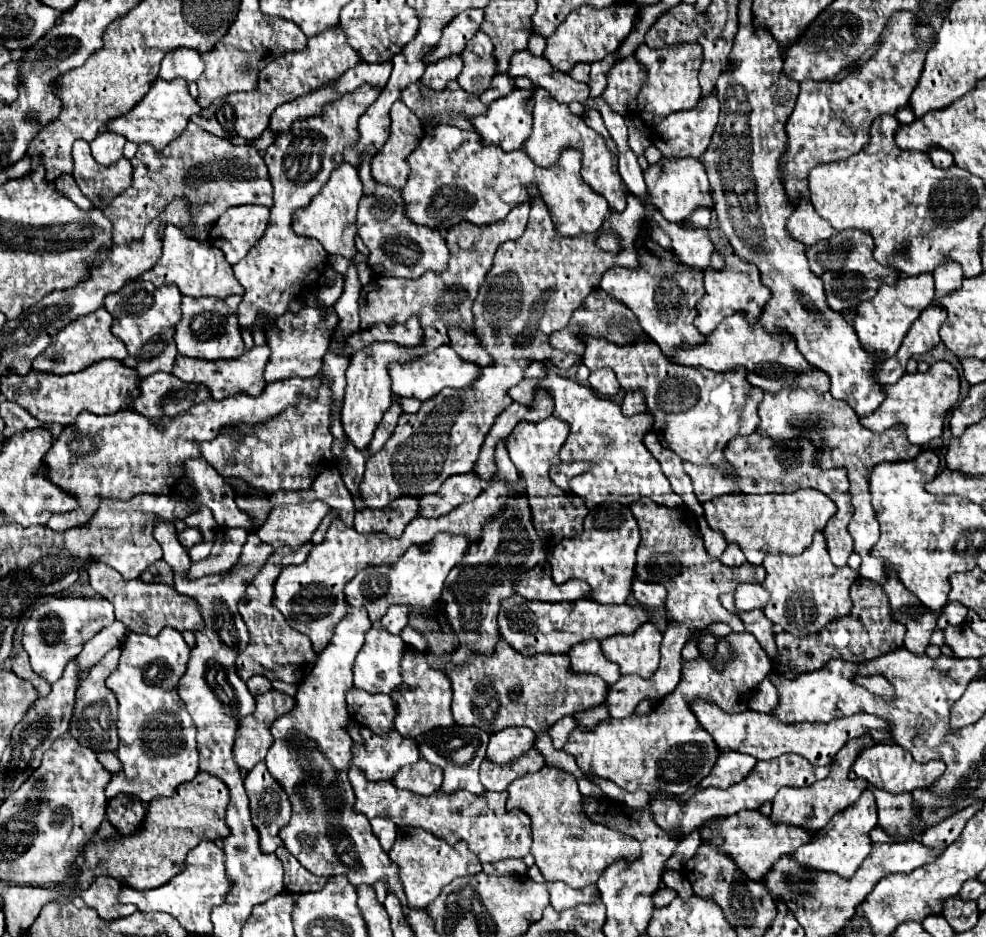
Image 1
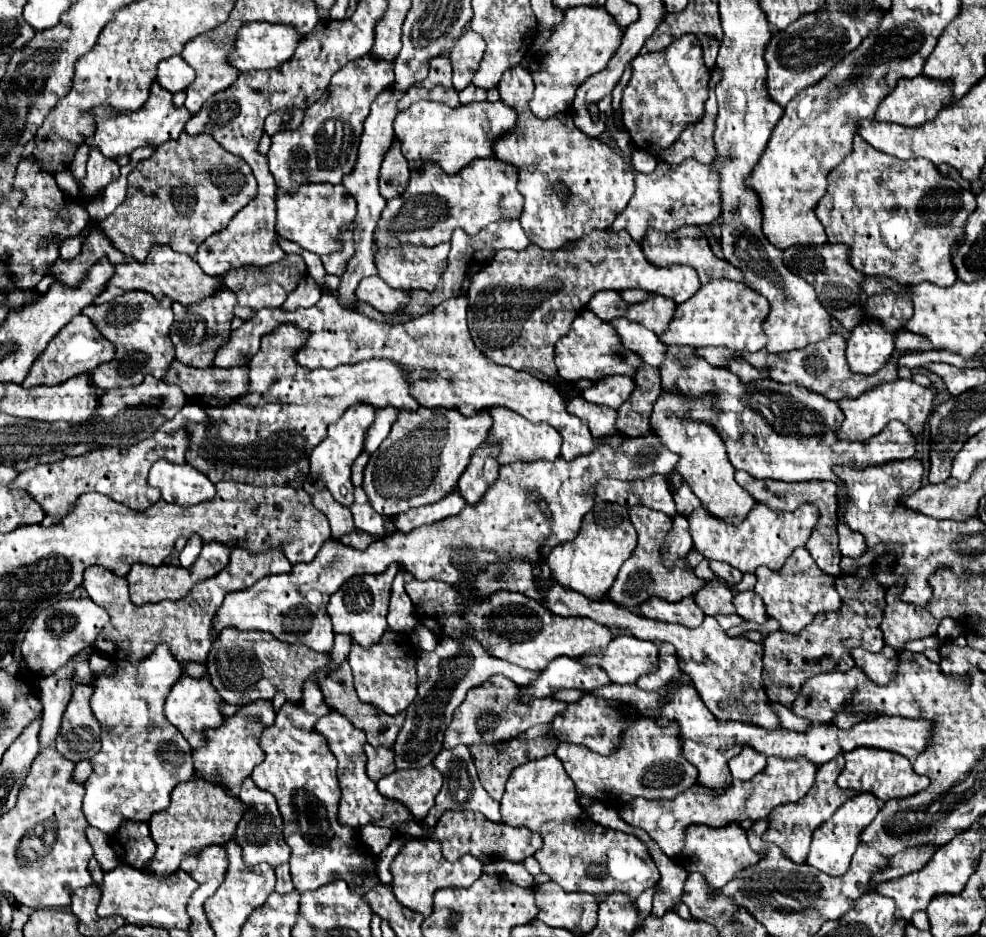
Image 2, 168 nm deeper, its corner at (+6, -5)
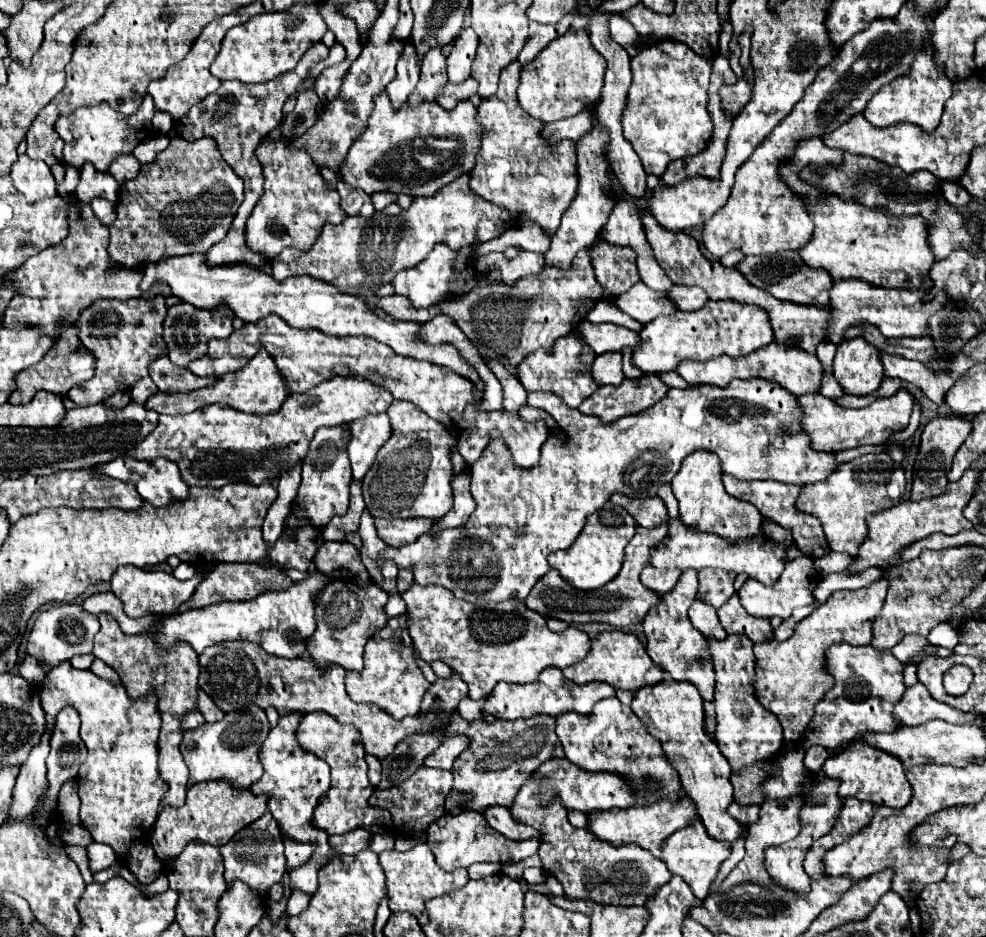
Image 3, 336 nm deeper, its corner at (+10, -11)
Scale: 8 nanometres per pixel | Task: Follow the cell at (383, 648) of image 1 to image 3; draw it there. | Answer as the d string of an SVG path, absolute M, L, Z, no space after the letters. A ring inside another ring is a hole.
M405 615L390 618L385 627L368 640L364 649L364 668L360 672L346 672L346 690L354 702L376 704L396 720L416 716L420 712L420 702L428 686L430 682L422 676L414 660L412 638Z

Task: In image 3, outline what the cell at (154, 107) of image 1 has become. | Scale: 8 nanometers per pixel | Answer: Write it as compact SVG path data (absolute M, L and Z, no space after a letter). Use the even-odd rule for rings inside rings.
M144 96L144 102L140 104L138 112L128 118L116 116L116 112L108 104L96 104L88 108L78 108L70 116L64 116L56 122L56 132L60 138L66 142L64 146L64 162L80 168L84 162L92 162L96 170L106 172L110 162L122 154L130 154L140 142L140 132L146 128L152 128L152 114L154 114L154 104L152 96Z

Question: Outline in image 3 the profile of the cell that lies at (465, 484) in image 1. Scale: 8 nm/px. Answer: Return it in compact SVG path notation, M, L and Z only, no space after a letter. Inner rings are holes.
M376 518L374 524L376 524L376 530L378 530L378 536L386 544L400 548L400 546L416 540L420 534L428 532L434 526L434 520L428 520L428 518L408 518L408 520Z

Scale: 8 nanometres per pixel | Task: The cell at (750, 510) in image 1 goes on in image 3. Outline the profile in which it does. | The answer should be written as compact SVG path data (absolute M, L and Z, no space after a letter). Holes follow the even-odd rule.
M670 520L670 542L668 544L658 544L656 550L652 552L650 564L656 568L678 568L678 570L700 570L700 568L722 568L726 572L736 572L736 574L748 574L750 578L762 582L762 584L772 584L776 578L780 578L784 564L786 564L786 552L794 544L792 532L788 528L782 528L780 524L772 520L764 520L760 526L760 532L756 536L748 536L744 540L736 540L734 544L718 534L708 534L708 532L698 532L694 528L684 526L680 520Z

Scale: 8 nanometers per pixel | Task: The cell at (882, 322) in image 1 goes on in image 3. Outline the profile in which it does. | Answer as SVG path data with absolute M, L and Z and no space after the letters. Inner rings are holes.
M862 336L842 340L834 358L834 378L846 394L864 396L874 392L884 376L880 350Z

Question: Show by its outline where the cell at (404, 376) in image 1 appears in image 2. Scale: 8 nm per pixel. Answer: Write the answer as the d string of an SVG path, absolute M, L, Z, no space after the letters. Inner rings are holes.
M366 360L352 366L336 366L332 370L318 368L308 374L296 374L294 378L284 378L276 382L266 394L262 394L256 404L256 394L248 392L240 402L232 402L232 406L206 406L208 424L190 422L190 448L186 450L186 462L196 466L202 474L208 474L212 482L220 480L236 480L254 486L302 486L302 482L310 474L308 454L316 444L324 440L326 428L330 422L340 418L344 410L352 404L370 404L374 408L394 406L404 410L418 410L418 402L410 396L410 382L404 378L404 372L394 362L386 360Z

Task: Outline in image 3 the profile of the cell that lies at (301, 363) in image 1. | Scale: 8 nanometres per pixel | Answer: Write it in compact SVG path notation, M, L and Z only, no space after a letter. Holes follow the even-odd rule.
M262 350L240 372L222 376L214 386L200 388L196 392L186 392L186 394L158 392L148 398L146 408L152 408L160 414L188 414L196 408L202 408L208 404L228 404L228 406L242 410L242 412L248 412L248 414L272 414L272 412L280 410L286 396L288 396L288 386L286 386L284 376L280 376L280 370L276 368L272 356Z

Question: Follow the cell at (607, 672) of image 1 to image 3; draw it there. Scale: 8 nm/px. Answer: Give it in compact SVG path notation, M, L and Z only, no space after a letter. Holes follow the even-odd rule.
M546 668L536 682L530 684L508 684L500 682L488 696L484 704L484 714L496 716L500 720L518 720L518 718L530 718L534 714L550 714L558 716L562 712L580 712L586 714L592 710L592 706L602 700L614 696L614 688L608 688L608 684L600 682L588 682L588 684L572 684L572 680L564 678L560 668Z

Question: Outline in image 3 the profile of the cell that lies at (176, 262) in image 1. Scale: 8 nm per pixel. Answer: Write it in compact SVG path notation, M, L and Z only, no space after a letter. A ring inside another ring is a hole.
M66 166L66 180L56 188L60 196L72 200L72 208L68 214L70 220L70 234L60 242L56 248L46 248L44 252L28 258L22 268L8 274L8 282L12 282L18 292L12 298L8 310L4 312L4 324L24 322L24 324L36 324L42 326L44 332L52 334L54 326L64 320L64 324L74 324L76 318L84 308L88 308L92 302L102 298L116 298L116 300L128 300L128 298L146 298L152 300L154 296L172 296L168 284L154 284L150 290L140 290L142 270L128 270L122 268L122 264L116 264L108 252L106 252L106 236L108 228L100 224L90 210L90 206L80 204L74 200L74 188L76 180L80 176L80 170L76 166Z

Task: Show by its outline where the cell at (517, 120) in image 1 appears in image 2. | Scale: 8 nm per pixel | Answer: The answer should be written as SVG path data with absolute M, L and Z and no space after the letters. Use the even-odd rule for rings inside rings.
M420 100L402 110L394 122L394 138L402 144L402 154L410 170L422 170L426 162L434 162L446 174L456 174L470 160L490 158L492 144L498 136L512 130L516 112L504 102L470 102L450 108L440 102Z

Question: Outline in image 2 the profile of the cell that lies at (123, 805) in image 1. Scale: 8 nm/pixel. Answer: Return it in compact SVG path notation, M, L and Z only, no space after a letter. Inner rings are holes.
M124 822L108 842L116 852L116 858L136 870L148 870L148 862L156 852L146 822Z

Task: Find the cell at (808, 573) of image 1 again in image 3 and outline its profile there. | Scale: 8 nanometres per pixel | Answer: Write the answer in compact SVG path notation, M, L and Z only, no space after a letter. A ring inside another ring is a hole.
M798 556L794 560L790 560L786 564L786 570L782 572L782 576L772 584L772 586L766 586L766 584L760 584L752 578L748 578L744 582L744 586L740 588L738 596L740 596L740 602L742 606L746 608L748 614L752 616L762 616L762 618L772 618L772 616L780 616L782 620L788 618L792 614L794 608L798 606L816 606L818 600L814 598L814 588L820 580L820 572L816 570L812 558L808 556Z

